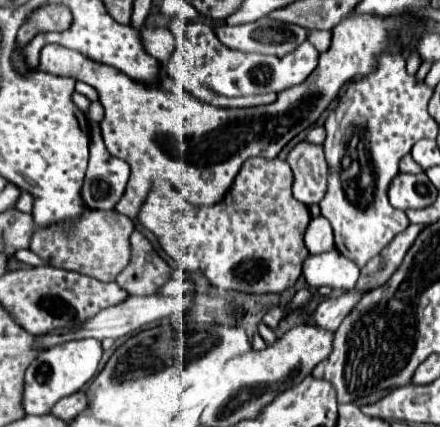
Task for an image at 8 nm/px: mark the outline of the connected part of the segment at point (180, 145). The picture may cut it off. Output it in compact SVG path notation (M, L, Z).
M346 16L332 30L332 46L328 52L320 54L314 74L310 74L306 82L280 92L274 104L256 108L214 108L182 92L172 96L136 84L120 70L98 64L80 52L58 44L42 48L38 70L54 76L68 76L98 90L98 100L104 106L104 120L100 122L104 144L112 156L128 162L132 168L126 192L114 210L134 220L156 178L172 182L190 204L210 206L220 202L248 158L276 158L298 132L310 128L320 118L348 80L366 76L376 68L376 54L404 54L414 42L416 22L418 20L410 16Z

